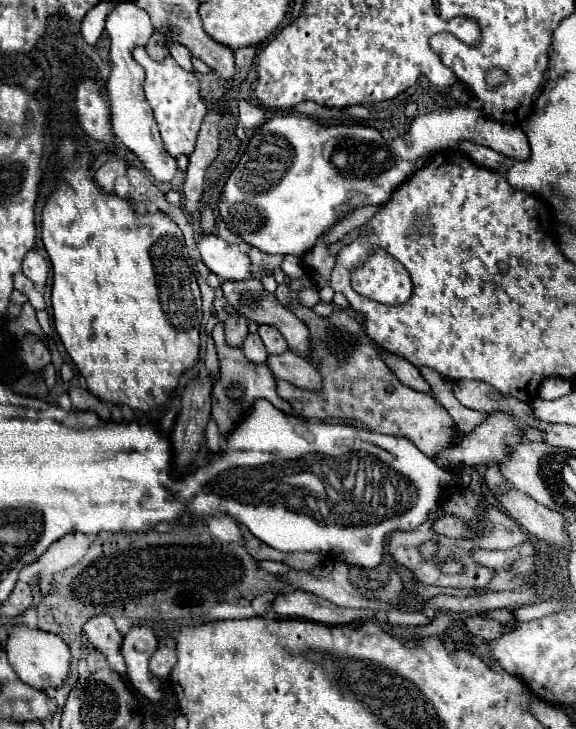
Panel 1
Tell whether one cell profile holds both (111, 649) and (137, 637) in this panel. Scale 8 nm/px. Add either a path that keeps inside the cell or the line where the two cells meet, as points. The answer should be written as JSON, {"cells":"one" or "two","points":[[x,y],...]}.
{"cells":"two","points":[[124,636],[123,642],[121,643],[121,653],[123,654],[126,663],[126,675]]}

